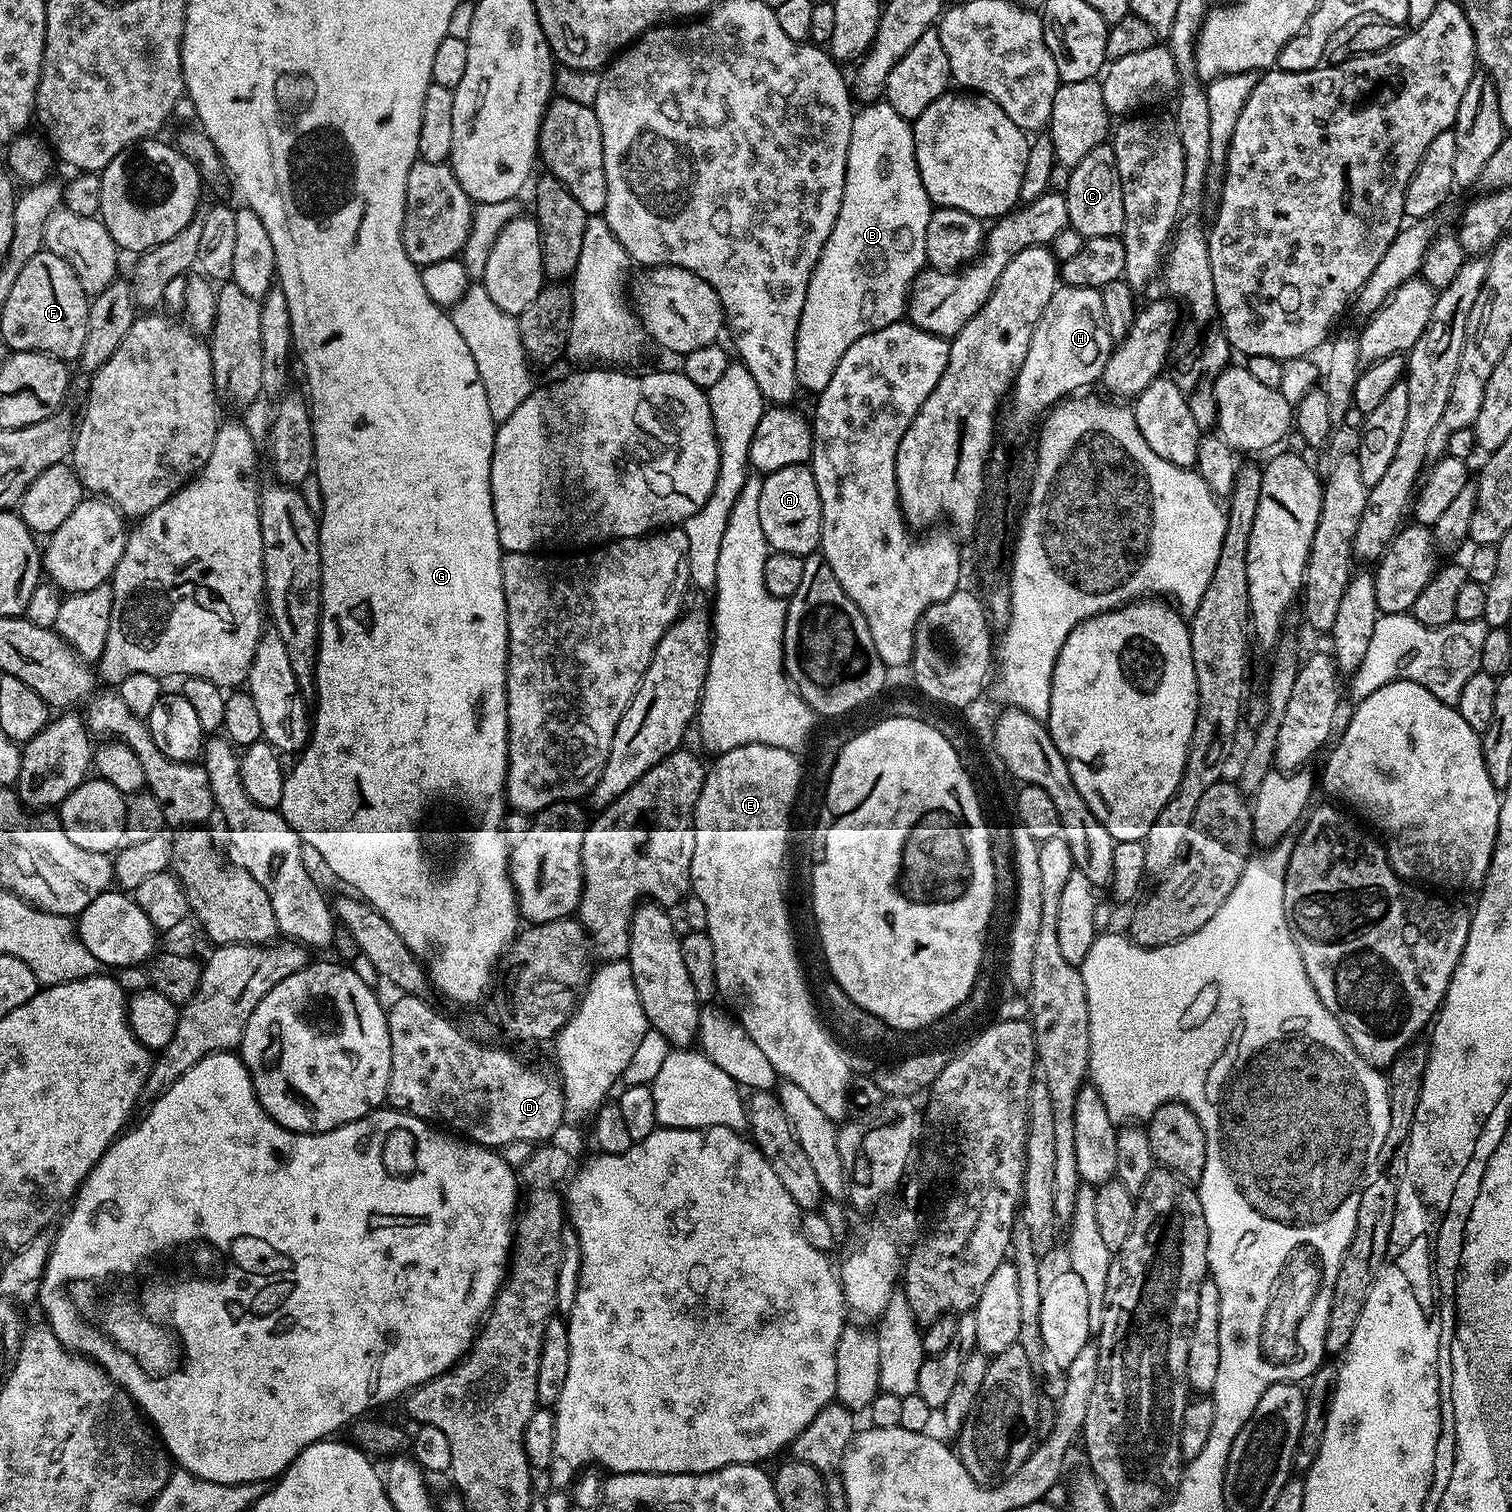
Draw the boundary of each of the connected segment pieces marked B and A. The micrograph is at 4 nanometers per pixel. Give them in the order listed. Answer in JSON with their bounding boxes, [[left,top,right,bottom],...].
[[794,102,933,394],[758,464,822,557]]

